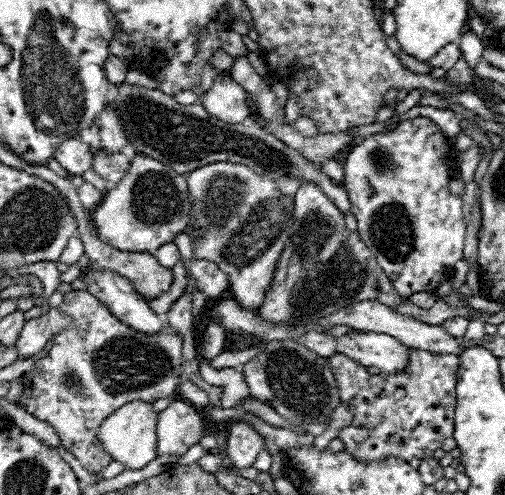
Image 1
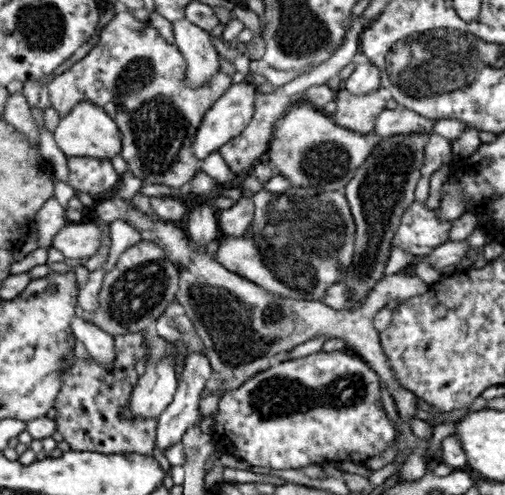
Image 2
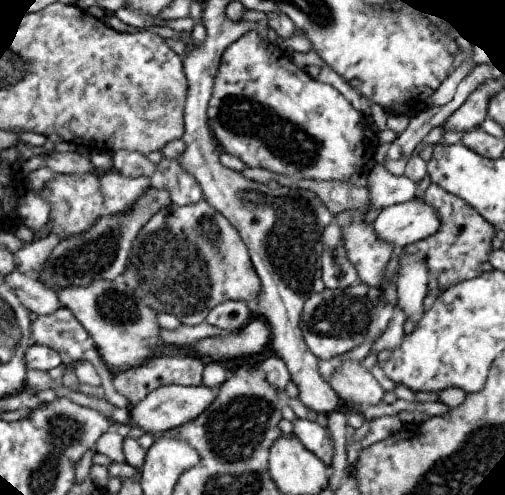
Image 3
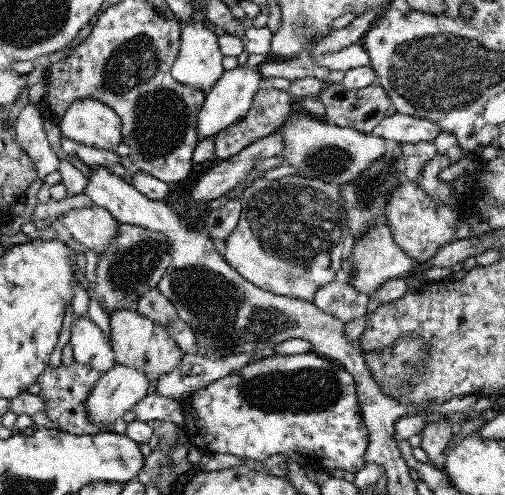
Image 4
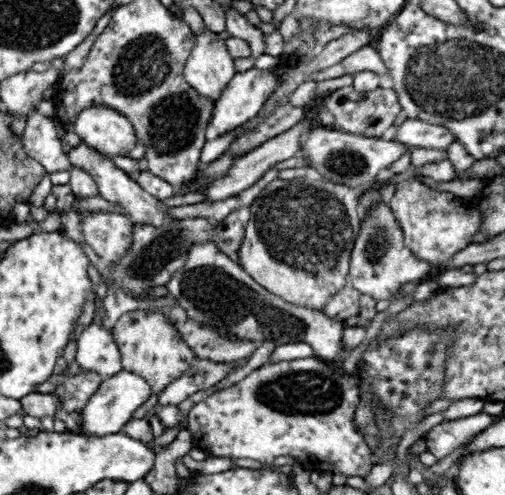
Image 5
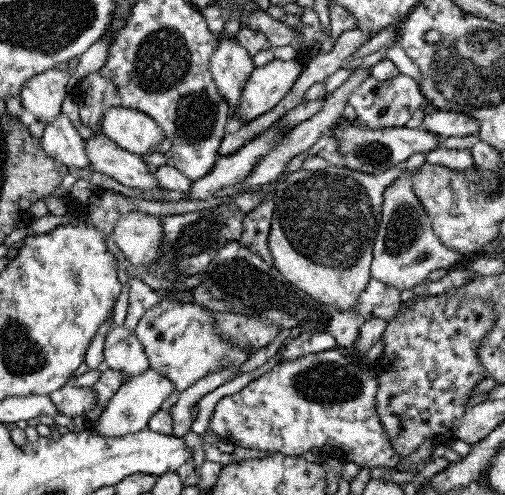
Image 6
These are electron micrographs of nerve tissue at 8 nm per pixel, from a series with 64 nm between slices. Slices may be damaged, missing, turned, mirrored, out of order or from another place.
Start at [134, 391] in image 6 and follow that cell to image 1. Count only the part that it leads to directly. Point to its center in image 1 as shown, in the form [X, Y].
[369, 348]

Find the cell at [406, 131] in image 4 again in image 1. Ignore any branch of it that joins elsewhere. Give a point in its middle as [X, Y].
[113, 139]

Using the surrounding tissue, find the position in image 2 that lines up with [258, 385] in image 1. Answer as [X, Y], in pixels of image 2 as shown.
[129, 257]

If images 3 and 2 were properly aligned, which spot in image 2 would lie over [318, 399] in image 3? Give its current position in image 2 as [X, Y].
[115, 207]

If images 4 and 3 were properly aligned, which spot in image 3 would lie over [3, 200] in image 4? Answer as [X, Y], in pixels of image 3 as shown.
[408, 442]

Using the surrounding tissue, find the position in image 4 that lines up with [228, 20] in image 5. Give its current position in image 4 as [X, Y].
[218, 18]

